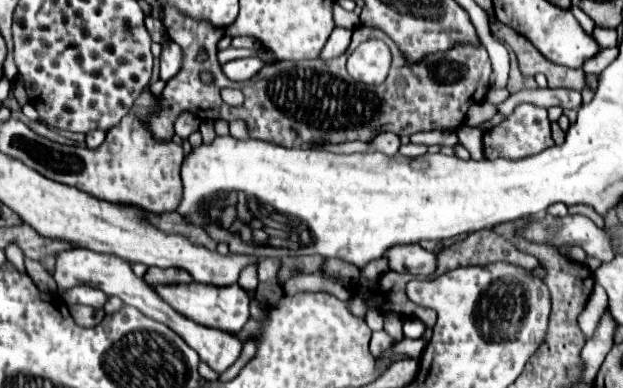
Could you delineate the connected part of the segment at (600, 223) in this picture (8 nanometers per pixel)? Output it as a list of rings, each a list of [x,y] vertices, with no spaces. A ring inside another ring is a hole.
[[[574,205],[568,209],[570,215],[584,215],[589,217],[598,227],[604,228],[604,219],[601,215],[596,213],[592,207],[586,207],[586,205]]]

